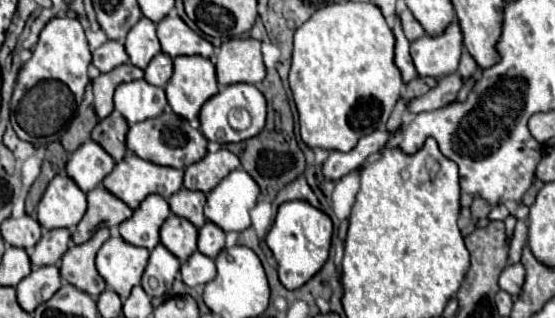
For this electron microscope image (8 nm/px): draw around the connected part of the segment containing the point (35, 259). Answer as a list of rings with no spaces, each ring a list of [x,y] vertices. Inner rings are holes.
[[[58,228],[58,230],[42,230],[42,238],[34,248],[34,254],[30,256],[30,262],[34,266],[48,266],[58,264],[58,260],[64,256],[64,252],[70,246],[70,230]]]

